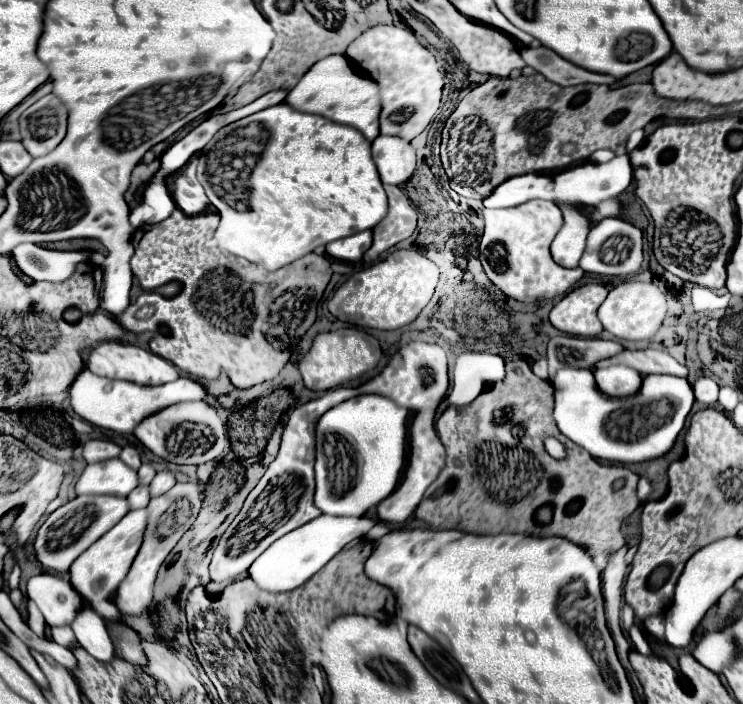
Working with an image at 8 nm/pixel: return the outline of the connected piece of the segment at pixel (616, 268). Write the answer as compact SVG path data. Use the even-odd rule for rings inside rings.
M604 218L596 226L592 226L586 242L586 250L580 258L580 268L590 274L606 274L606 276L628 276L638 274L642 264L642 232L620 220L620 218Z

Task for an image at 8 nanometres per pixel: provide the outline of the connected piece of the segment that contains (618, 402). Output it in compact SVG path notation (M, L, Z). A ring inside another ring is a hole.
M562 368L552 378L554 420L558 430L586 448L594 458L608 462L646 462L672 450L694 404L694 392L686 378L670 374L644 376L642 388L628 398L608 398L594 382L589 369Z

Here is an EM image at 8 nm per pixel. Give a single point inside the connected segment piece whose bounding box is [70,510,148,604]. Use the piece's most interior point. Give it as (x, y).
(96, 574)

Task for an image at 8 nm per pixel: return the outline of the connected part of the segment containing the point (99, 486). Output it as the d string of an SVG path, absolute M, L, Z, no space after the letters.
M120 458L88 464L76 482L76 494L128 496L138 486L138 474Z

